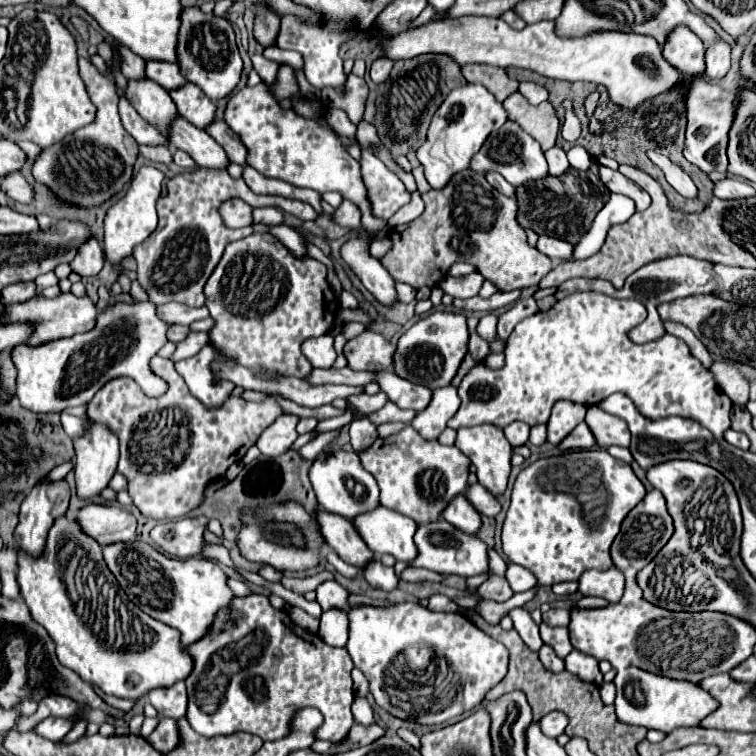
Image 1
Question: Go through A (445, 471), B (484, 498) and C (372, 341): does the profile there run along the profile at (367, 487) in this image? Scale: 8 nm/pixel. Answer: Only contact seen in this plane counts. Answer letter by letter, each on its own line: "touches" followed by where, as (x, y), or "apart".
A: touches (373, 477)
B: apart
C: apart

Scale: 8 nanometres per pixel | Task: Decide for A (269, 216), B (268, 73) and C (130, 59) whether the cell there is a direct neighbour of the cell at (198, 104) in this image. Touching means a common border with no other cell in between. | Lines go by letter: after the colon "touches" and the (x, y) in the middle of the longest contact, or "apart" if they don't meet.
A: apart
B: apart
C: apart

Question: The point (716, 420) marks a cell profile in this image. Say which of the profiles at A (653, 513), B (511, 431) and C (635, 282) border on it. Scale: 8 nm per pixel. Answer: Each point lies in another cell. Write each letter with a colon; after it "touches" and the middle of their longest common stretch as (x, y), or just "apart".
A: apart
B: touches (517, 420)
C: touches (615, 297)

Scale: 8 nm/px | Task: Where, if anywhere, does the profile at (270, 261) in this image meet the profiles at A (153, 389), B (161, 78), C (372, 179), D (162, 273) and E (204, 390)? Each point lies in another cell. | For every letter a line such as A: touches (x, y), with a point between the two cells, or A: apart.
A: apart
B: apart
C: apart
D: touches (217, 263)
E: touches (224, 353)

